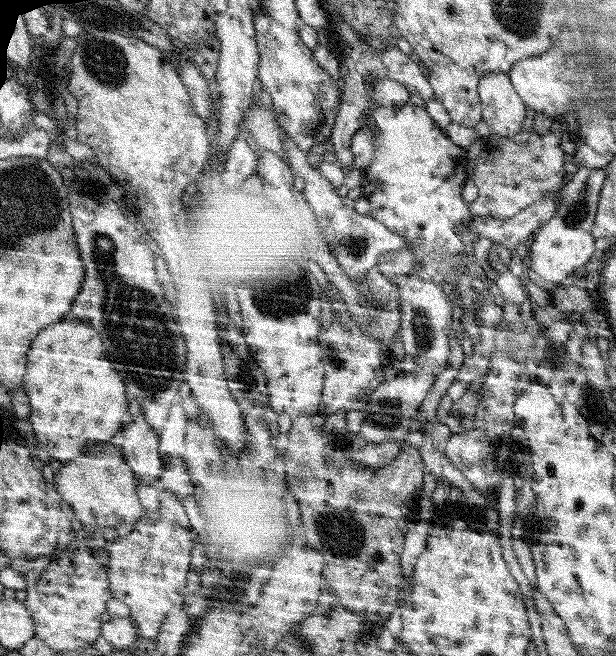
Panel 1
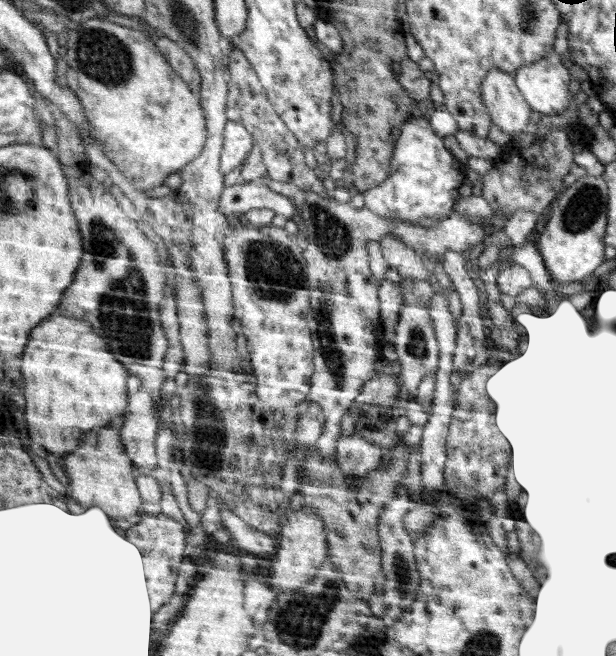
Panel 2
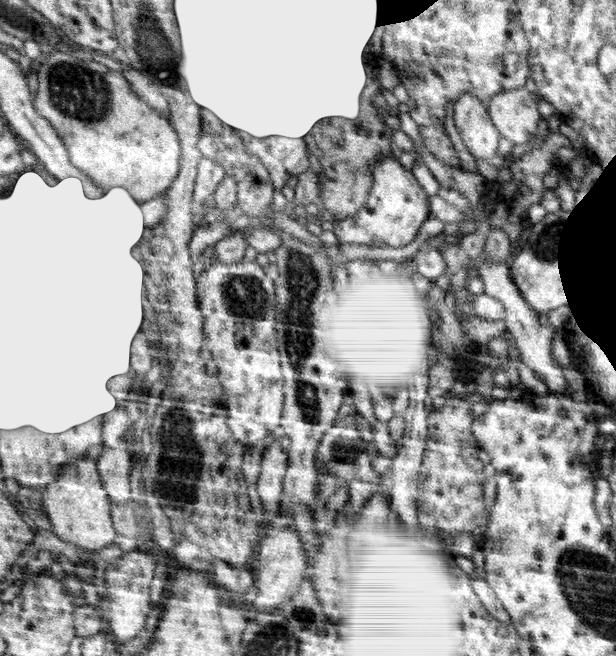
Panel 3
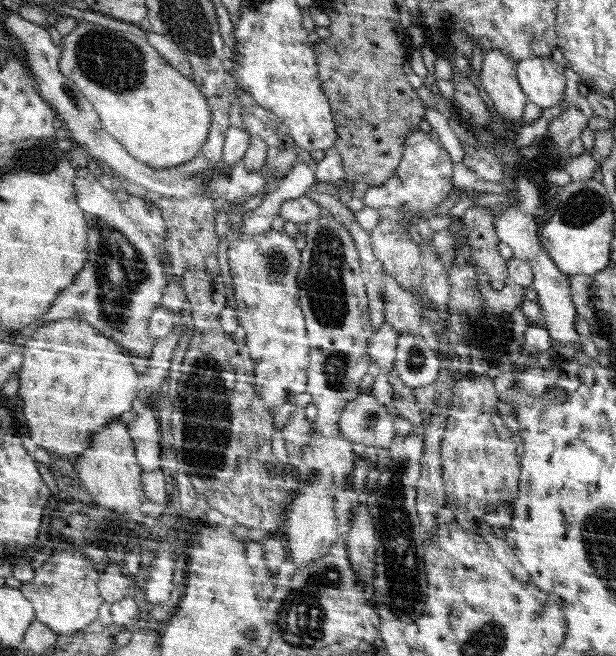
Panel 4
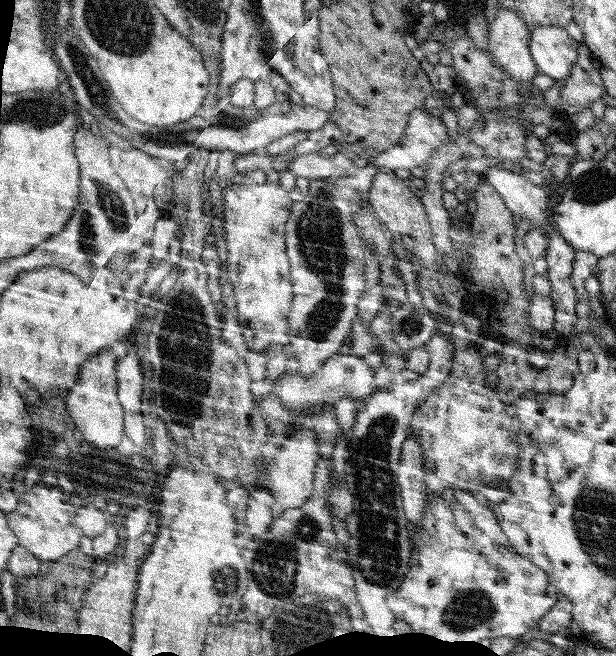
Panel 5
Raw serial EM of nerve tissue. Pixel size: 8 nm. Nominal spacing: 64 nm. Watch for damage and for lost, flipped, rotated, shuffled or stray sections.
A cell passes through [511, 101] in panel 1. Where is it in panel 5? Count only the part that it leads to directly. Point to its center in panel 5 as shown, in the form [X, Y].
[508, 39]

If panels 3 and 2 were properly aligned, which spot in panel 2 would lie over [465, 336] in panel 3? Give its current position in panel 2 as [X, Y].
[493, 304]

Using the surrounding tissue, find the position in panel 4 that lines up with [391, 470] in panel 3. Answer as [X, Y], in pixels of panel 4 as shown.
[419, 437]

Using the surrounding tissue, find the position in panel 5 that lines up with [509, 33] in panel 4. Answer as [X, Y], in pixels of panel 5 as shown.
[524, 4]

